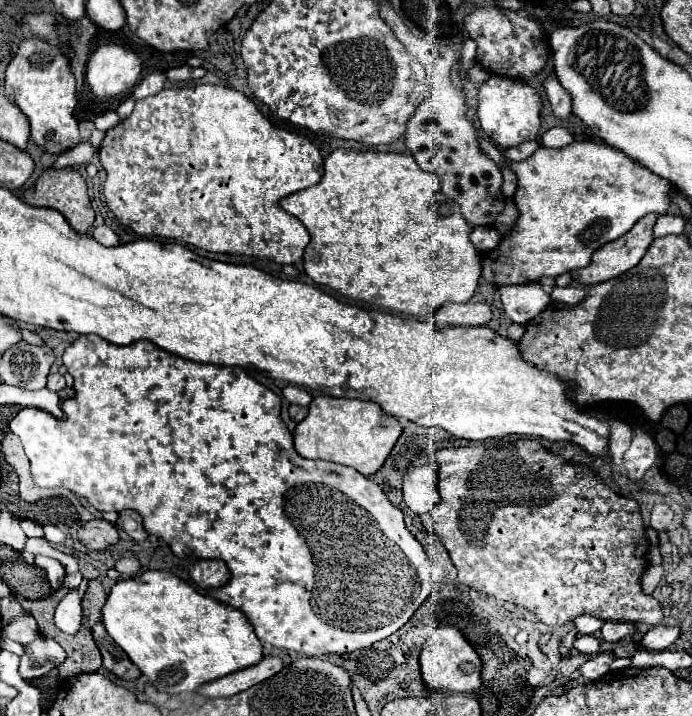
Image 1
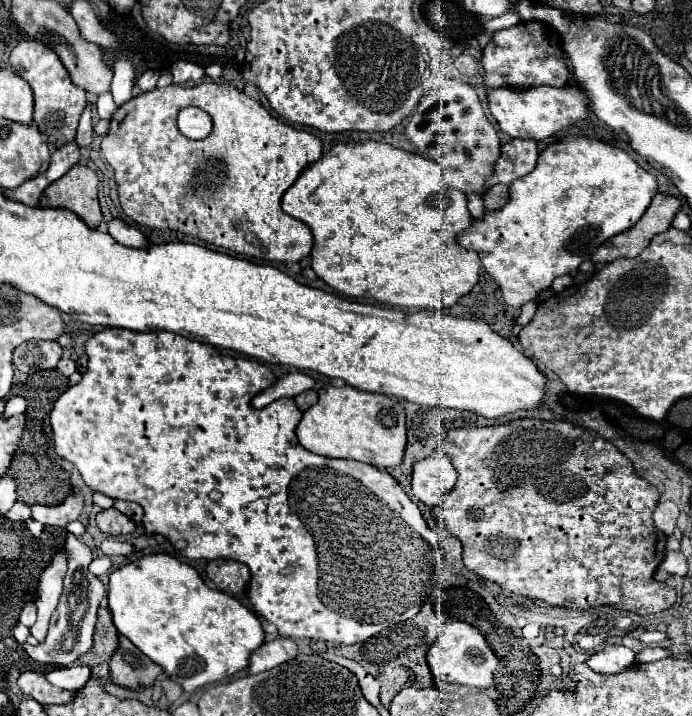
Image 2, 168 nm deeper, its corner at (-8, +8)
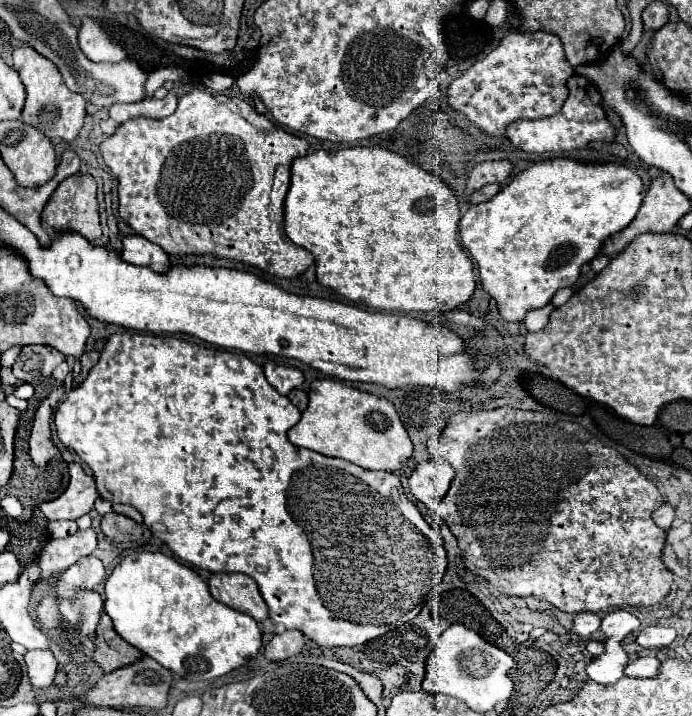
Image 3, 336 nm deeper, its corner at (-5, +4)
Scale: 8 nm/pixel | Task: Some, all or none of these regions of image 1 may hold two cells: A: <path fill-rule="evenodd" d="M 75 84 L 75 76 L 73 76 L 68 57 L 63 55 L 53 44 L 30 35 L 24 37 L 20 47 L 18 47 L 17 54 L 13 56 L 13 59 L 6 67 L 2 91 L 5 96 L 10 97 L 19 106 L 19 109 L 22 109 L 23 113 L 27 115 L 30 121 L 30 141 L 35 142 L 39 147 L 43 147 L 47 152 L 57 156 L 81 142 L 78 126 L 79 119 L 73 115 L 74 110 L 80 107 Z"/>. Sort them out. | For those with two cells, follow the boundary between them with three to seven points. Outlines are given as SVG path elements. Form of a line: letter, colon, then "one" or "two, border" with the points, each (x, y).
A: one

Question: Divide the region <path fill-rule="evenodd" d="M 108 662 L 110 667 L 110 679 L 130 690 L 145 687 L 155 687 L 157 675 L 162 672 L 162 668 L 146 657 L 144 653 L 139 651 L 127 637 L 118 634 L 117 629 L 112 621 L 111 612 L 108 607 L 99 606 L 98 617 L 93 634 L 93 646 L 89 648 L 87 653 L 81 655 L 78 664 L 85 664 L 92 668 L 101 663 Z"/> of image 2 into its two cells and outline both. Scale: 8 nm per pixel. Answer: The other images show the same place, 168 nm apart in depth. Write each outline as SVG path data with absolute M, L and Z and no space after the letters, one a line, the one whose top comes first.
M99 606L98 617L93 634L93 646L81 655L78 664L92 668L111 660L113 652L118 649L118 632L112 621L108 607Z
M118 634L118 649L113 652L110 667L110 679L130 690L155 687L157 675L162 668L139 651L127 637Z

